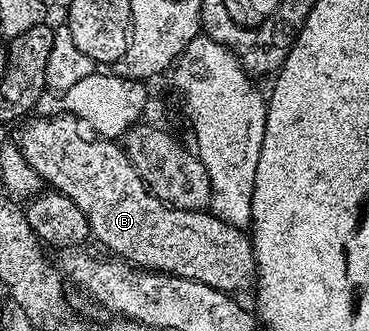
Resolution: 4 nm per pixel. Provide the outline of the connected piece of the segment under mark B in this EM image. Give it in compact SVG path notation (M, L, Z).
M57 113L54 115L46 115L47 117L39 117L36 121L28 120L27 126L23 129L23 134L19 137L17 148L23 154L23 158L29 163L29 167L33 167L33 171L38 173L44 182L47 181L52 190L63 193L73 201L81 209L83 215L88 219L88 225L91 228L90 236L107 249L112 249L116 258L122 259L143 271L154 271L157 273L169 273L172 277L180 277L181 279L189 279L197 283L205 283L214 289L220 289L223 293L234 294L235 289L239 289L247 280L256 276L255 267L255 250L251 243L251 238L246 232L237 227L233 227L229 223L225 223L221 219L217 219L210 211L185 211L184 209L175 209L171 205L167 205L163 201L158 201L152 193L147 192L147 185L139 178L137 171L131 165L130 159L127 157L127 151L123 148L118 140L101 137L96 134L95 128L89 124L87 118L77 117L74 113Z

